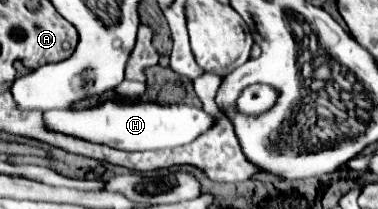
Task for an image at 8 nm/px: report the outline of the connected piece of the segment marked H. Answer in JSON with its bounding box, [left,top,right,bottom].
[44,101,212,151]

